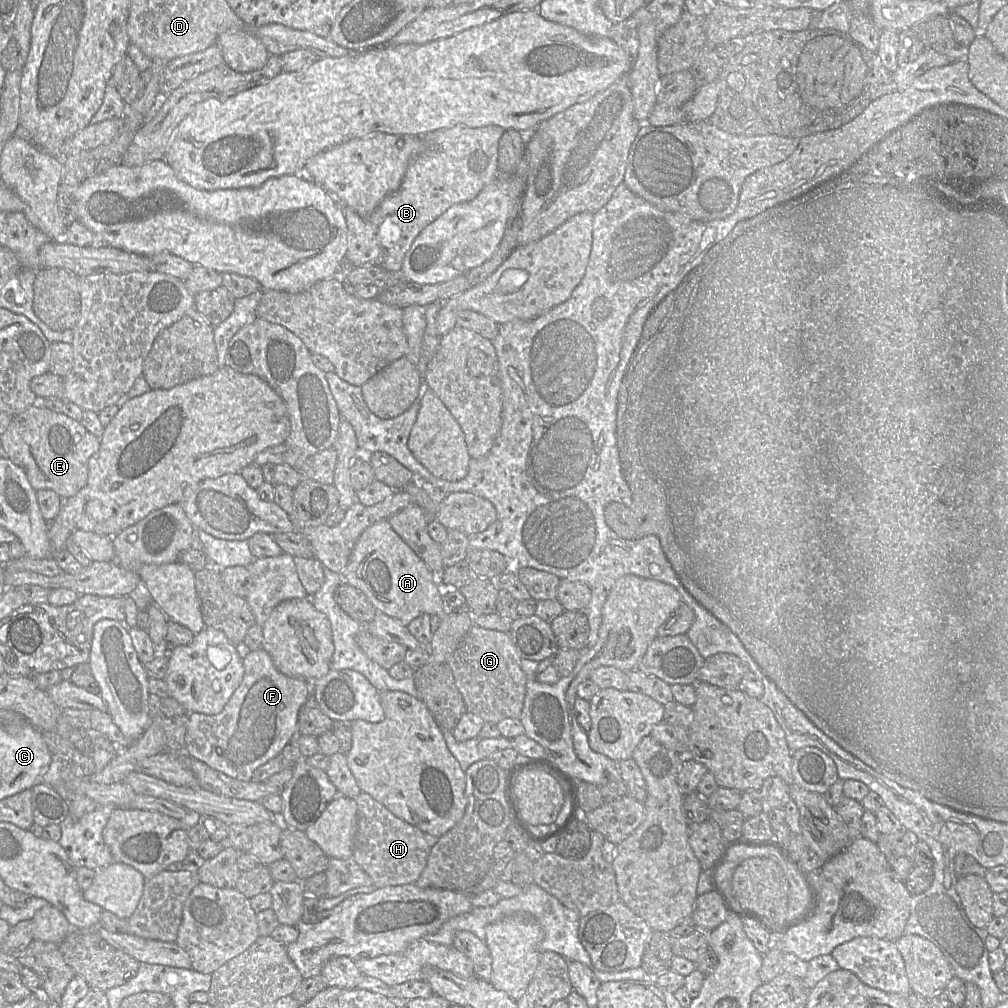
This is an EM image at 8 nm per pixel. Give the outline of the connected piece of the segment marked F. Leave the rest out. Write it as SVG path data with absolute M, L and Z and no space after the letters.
M264 649L249 652L242 659L244 677L229 698L224 709L216 715L189 713L185 736L185 754L194 757L227 776L251 781L254 771L281 753L295 733L301 706L311 696L311 683L303 678L288 677L279 672Z

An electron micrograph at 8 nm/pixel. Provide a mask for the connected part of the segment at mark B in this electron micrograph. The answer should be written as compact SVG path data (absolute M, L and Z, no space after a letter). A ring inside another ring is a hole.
M458 125L423 135L425 150L410 162L397 191L388 195L367 217L360 217L351 207L339 202L347 224L348 245L345 260L337 270L337 277L351 267L379 266L393 273L400 273L406 252L413 241L430 223L450 207L474 199L498 175L498 145L504 129L501 126L470 128Z

